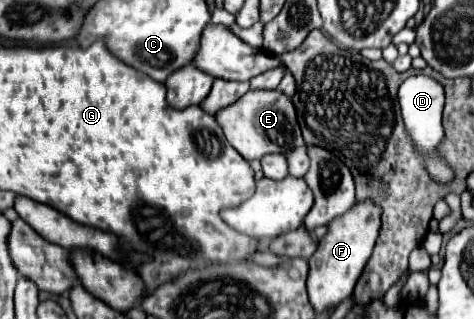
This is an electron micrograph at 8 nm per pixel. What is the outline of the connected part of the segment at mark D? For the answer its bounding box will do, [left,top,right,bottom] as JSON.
[399,75,453,184]

